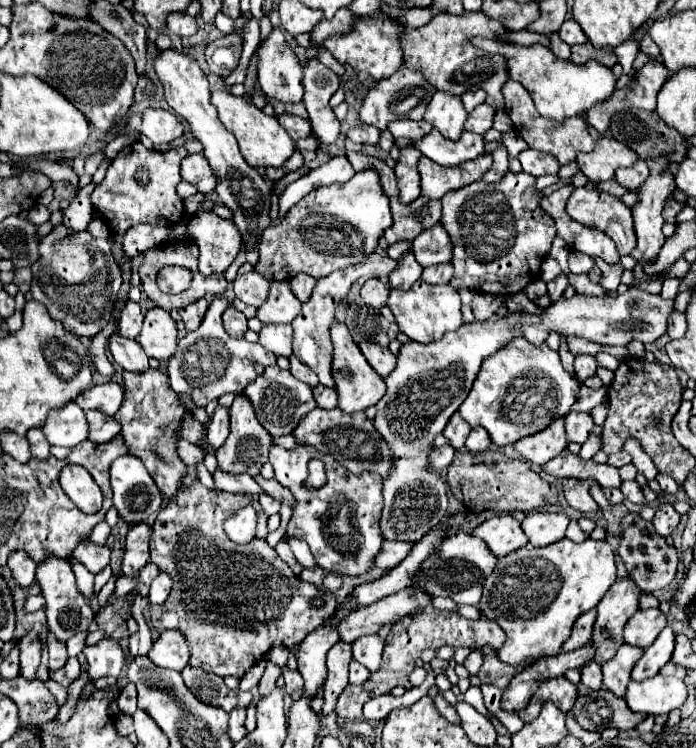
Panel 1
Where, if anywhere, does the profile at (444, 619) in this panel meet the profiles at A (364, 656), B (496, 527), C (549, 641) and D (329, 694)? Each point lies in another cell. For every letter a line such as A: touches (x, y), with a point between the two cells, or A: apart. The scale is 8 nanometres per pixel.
A: touches (381, 657)
B: apart
C: touches (500, 627)
D: touches (339, 695)

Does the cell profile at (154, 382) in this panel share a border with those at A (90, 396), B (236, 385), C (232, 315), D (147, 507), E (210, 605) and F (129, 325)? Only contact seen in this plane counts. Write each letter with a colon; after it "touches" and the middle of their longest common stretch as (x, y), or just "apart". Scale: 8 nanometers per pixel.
A: touches (121, 403)
B: touches (169, 384)
C: apart
D: touches (149, 474)
E: touches (174, 494)
F: apart

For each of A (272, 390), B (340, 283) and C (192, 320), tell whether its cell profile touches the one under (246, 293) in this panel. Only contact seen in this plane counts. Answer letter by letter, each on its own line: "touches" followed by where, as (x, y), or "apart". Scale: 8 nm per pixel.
A: apart
B: apart
C: apart

